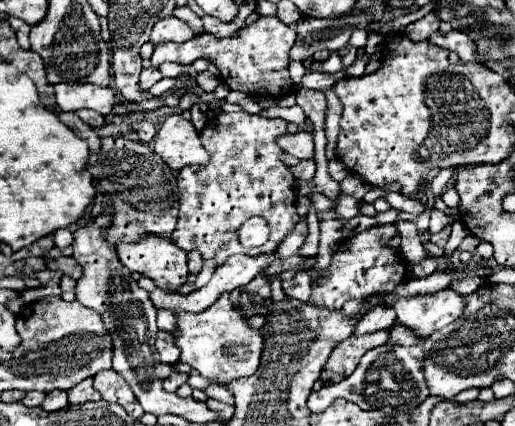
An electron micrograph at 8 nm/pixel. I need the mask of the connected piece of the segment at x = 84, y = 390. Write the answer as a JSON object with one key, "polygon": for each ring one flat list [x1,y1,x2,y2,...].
{"polygon":[[86,378,86,380,82,380,80,384,76,384,74,388,68,390,70,404,84,404,86,400,100,400,100,398,102,396,92,386,92,378]]}

